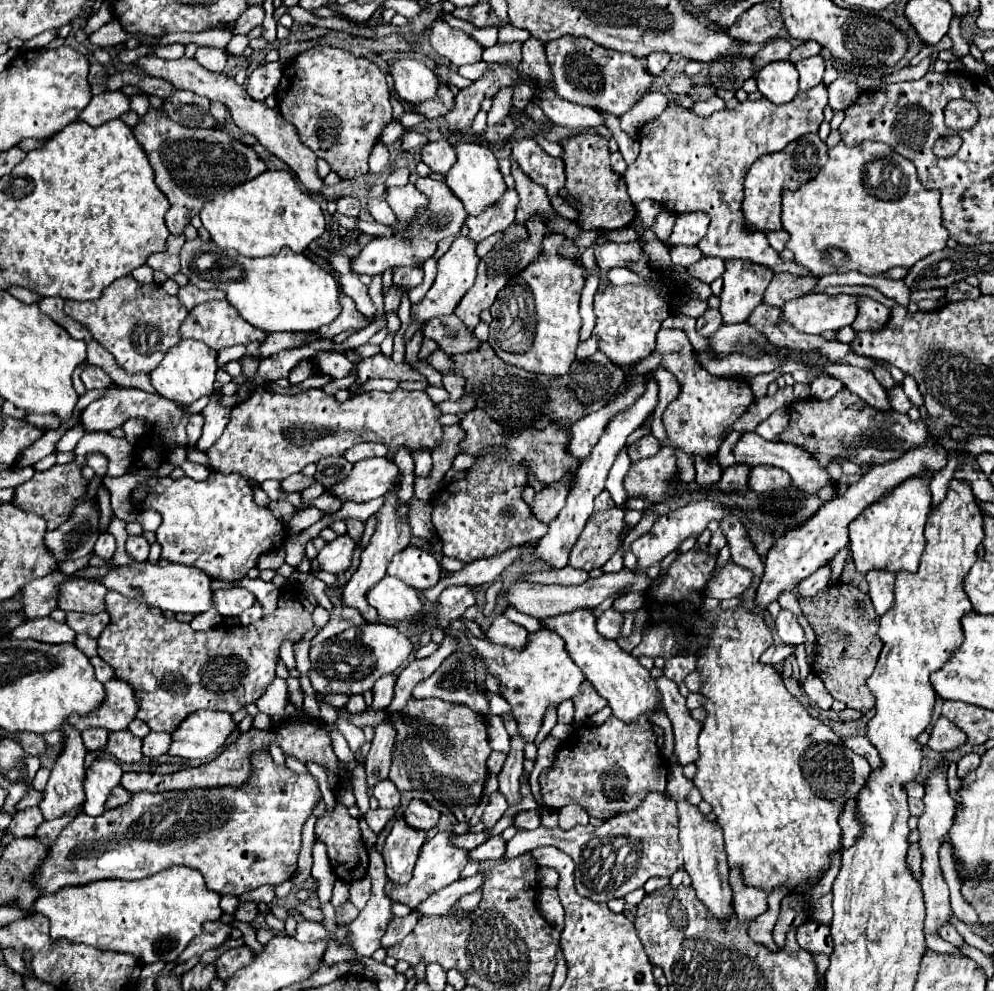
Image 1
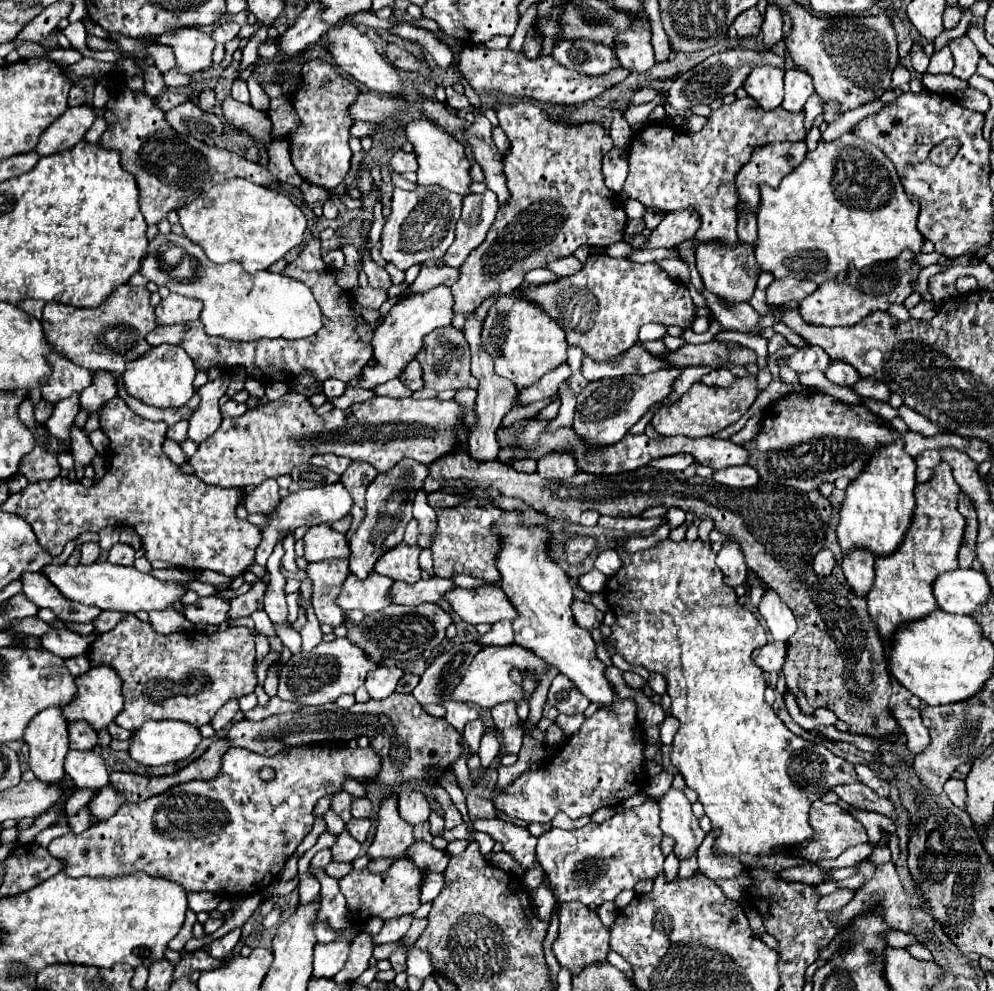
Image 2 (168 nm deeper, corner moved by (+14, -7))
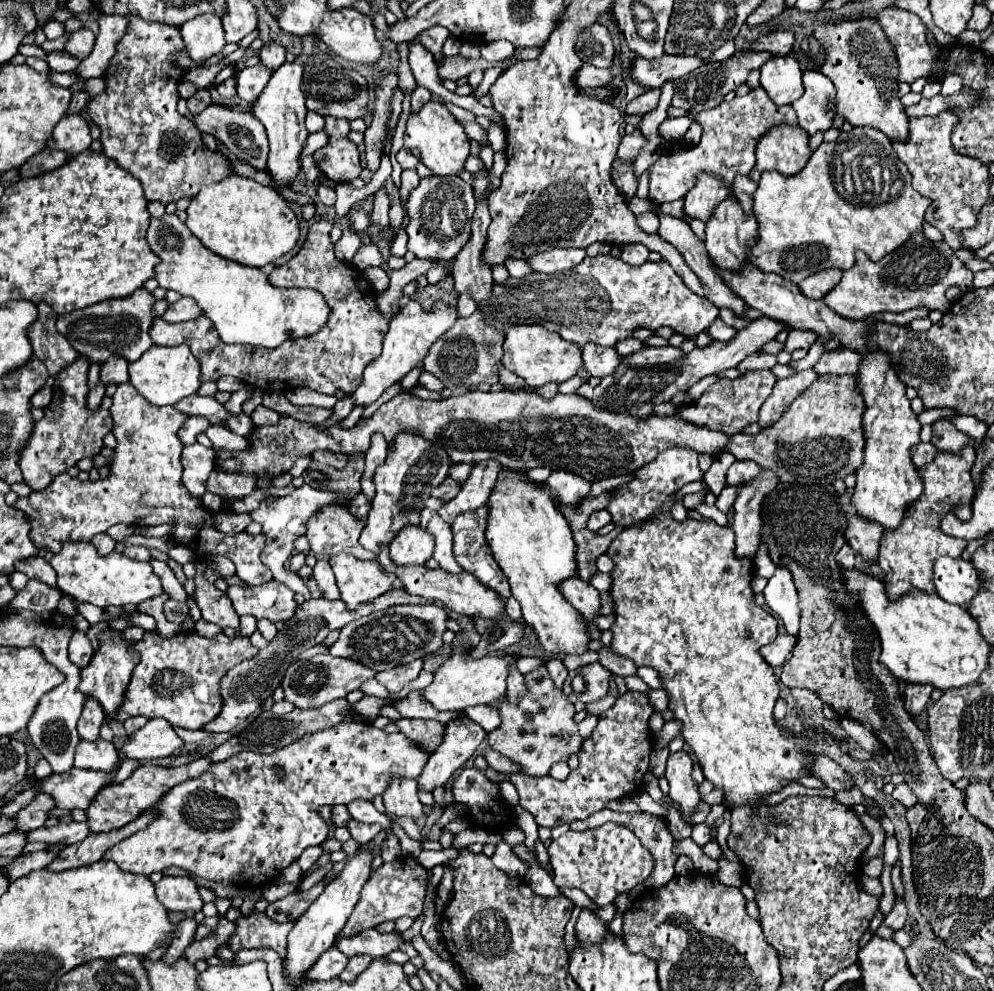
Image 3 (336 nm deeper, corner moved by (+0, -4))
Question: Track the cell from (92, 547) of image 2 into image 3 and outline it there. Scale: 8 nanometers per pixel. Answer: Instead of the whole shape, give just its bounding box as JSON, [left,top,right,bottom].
[91,535,117,555]

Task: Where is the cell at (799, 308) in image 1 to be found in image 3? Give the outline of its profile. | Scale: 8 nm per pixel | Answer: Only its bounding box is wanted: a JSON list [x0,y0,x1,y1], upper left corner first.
[823,231,973,321]

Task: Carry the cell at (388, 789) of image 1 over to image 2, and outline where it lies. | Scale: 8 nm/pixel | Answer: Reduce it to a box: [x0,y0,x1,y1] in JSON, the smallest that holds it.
[351,796,373,818]

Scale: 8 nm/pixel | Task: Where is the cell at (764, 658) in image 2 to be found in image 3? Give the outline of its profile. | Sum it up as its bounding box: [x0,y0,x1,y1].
[761,635,795,667]

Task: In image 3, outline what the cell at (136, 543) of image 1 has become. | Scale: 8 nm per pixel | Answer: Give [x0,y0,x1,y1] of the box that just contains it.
[123,545,151,561]

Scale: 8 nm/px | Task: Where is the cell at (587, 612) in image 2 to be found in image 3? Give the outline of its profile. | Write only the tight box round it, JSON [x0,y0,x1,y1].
[559,577,599,621]

